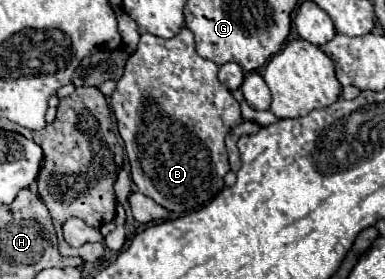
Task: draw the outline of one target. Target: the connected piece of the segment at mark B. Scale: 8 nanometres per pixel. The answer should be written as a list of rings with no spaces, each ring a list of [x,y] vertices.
[[[187,27],[171,39],[141,35],[139,49],[129,57],[125,73],[111,95],[117,129],[125,141],[127,159],[131,163],[133,183],[143,195],[171,213],[187,213],[207,205],[223,189],[223,177],[229,171],[225,137],[243,117],[231,91],[219,83],[217,69],[213,61],[203,59],[195,51],[193,33]]]

